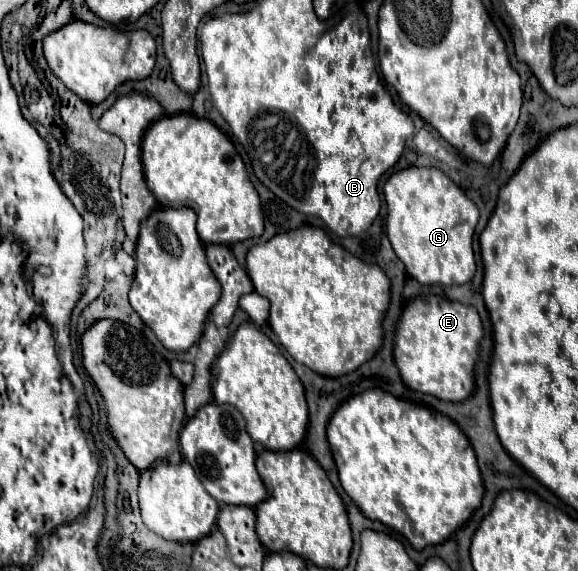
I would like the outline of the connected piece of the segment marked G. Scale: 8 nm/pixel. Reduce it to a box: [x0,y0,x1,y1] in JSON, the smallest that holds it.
[385,168,479,286]

